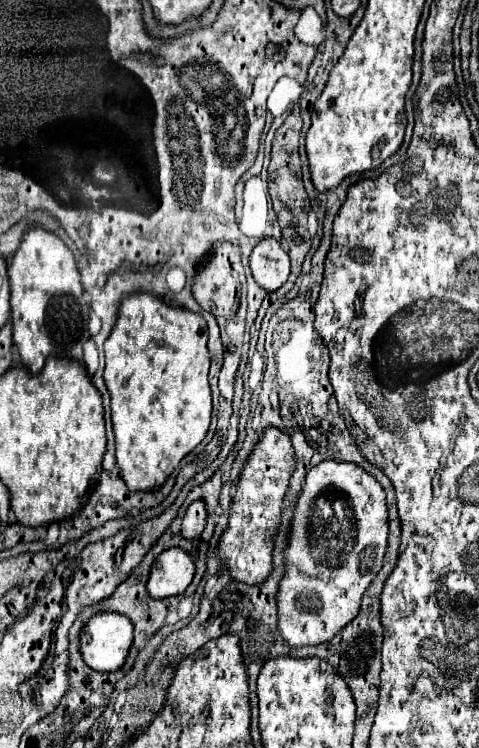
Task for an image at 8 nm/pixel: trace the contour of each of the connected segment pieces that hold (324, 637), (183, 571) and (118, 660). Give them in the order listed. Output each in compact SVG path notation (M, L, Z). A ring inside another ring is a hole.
M325 460L307 472L283 552L285 572L277 590L277 630L289 646L327 642L355 618L363 592L381 570L387 532L385 492L357 464ZM337 552L339 566L333 566L329 560L335 560Z
M169 548L155 558L147 580L147 592L151 598L169 598L183 594L191 584L193 574L195 564L189 554L181 548Z
M115 612L91 616L79 632L79 652L83 662L97 672L115 672L121 668L131 642L131 620Z

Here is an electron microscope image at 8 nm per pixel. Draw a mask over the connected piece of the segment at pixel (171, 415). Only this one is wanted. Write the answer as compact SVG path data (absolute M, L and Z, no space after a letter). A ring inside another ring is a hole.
M131 292L129 296L125 296L125 300L119 306L117 312L117 320L113 324L113 330L105 342L105 358L107 358L107 366L105 366L105 384L107 390L111 394L111 418L113 418L113 432L115 432L115 450L117 450L117 466L119 466L119 474L123 478L123 482L127 484L127 488L131 490L153 490L159 488L159 484L165 482L165 478L172 474L177 468L179 462L193 452L201 440L207 436L209 430L209 422L211 422L211 388L207 382L207 374L209 374L209 350L207 350L207 338L209 338L209 330L207 330L207 322L203 320L203 316L189 312L185 308L171 308L169 304L163 302L161 296L153 294L153 292ZM161 460L167 460L167 468L161 470Z

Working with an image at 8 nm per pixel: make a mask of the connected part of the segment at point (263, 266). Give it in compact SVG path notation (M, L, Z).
M263 238L253 248L249 266L255 282L267 292L281 288L289 278L289 256L273 238Z

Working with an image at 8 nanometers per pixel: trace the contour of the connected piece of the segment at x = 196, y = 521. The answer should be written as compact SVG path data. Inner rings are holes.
M197 500L187 508L183 522L181 522L179 536L183 540L195 540L203 532L203 528L205 528L205 504Z

